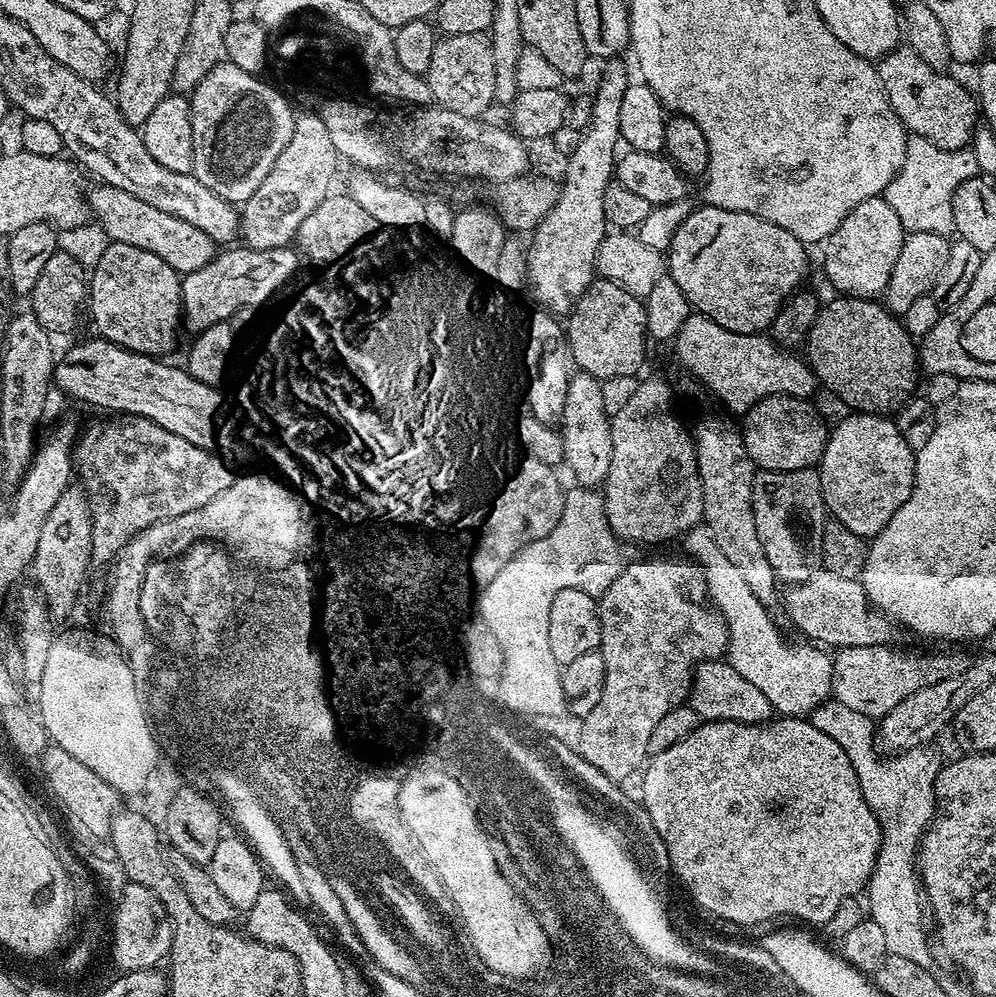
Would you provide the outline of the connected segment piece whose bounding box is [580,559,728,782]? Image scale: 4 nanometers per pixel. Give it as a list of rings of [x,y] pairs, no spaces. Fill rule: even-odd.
[[[633,559],[622,570],[622,574],[618,574],[618,578],[614,578],[614,582],[610,582],[610,586],[598,597],[600,605],[600,647],[598,651],[602,654],[602,662],[606,662],[606,682],[602,682],[601,700],[594,705],[594,710],[590,710],[590,714],[582,717],[581,724],[584,725],[580,728],[580,760],[596,768],[597,772],[602,773],[610,780],[624,782],[627,776],[634,775],[636,771],[637,775],[645,767],[646,761],[649,759],[648,743],[650,742],[650,734],[654,734],[654,726],[658,726],[659,720],[665,714],[670,714],[670,710],[681,707],[687,701],[692,692],[692,673],[696,671],[697,666],[707,660],[719,660],[728,651],[728,627],[726,622],[715,608],[707,603],[704,603],[705,605],[699,604],[688,593],[695,590],[696,584],[698,588],[698,580],[697,577],[696,580],[692,577],[693,565],[687,559],[684,560]]]

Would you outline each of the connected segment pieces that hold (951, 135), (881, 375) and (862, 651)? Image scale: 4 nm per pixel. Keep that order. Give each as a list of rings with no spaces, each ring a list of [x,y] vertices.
[[[898,46],[881,56],[876,72],[894,114],[898,114],[911,135],[926,138],[942,150],[958,150],[971,145],[976,120],[978,124],[978,105],[973,93],[969,89],[967,92],[954,77],[944,76],[948,74],[931,68],[907,46]]]
[[[840,296],[823,305],[819,314],[816,315],[814,326],[808,331],[808,339],[806,341],[806,349],[808,348],[808,356],[806,355],[806,363],[815,374],[817,381],[821,385],[824,384],[841,400],[844,404],[849,404],[849,409],[855,410],[857,413],[870,412],[873,414],[892,414],[899,410],[902,405],[910,399],[913,399],[916,388],[916,372],[918,373],[918,344],[909,332],[903,326],[903,323],[893,313],[889,312],[883,303],[876,300],[859,300],[853,296]]]
[[[850,646],[841,648],[831,657],[833,666],[831,695],[841,704],[850,706],[856,713],[866,715],[872,721],[879,722],[898,702],[922,687],[934,686],[942,679],[952,678],[952,672],[964,668],[964,654],[954,656],[907,656],[904,652],[895,652],[895,647]]]

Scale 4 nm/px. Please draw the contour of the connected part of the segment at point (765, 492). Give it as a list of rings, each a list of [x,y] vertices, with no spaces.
[[[816,468],[757,471],[752,478],[754,526],[766,550],[766,558],[777,581],[785,585],[806,582],[822,568],[822,530],[826,519],[824,499],[820,493],[820,474]]]

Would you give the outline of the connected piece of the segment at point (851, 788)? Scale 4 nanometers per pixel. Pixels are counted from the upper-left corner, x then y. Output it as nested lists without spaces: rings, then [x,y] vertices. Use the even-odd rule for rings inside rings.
[[[783,716],[773,718],[767,724],[743,724],[742,722],[726,722],[725,720],[706,720],[699,724],[682,742],[674,742],[662,754],[651,757],[643,769],[644,785],[640,792],[642,805],[648,812],[650,820],[654,824],[662,842],[666,846],[671,864],[671,871],[675,879],[682,884],[688,881],[684,892],[692,900],[699,898],[702,904],[708,905],[711,912],[716,912],[721,922],[728,920],[732,924],[754,924],[754,916],[750,913],[750,898],[762,896],[762,902],[766,902],[766,919],[779,920],[782,915],[790,915],[797,921],[805,920],[808,924],[824,926],[834,918],[838,905],[848,896],[859,897],[867,889],[868,879],[872,877],[872,871],[876,865],[876,859],[880,853],[882,833],[880,823],[870,810],[870,806],[864,803],[864,795],[858,782],[858,774],[851,765],[846,751],[835,744],[833,738],[822,734],[817,726],[814,726],[808,718],[801,719],[798,716]],[[792,751],[788,760],[783,752]]]

